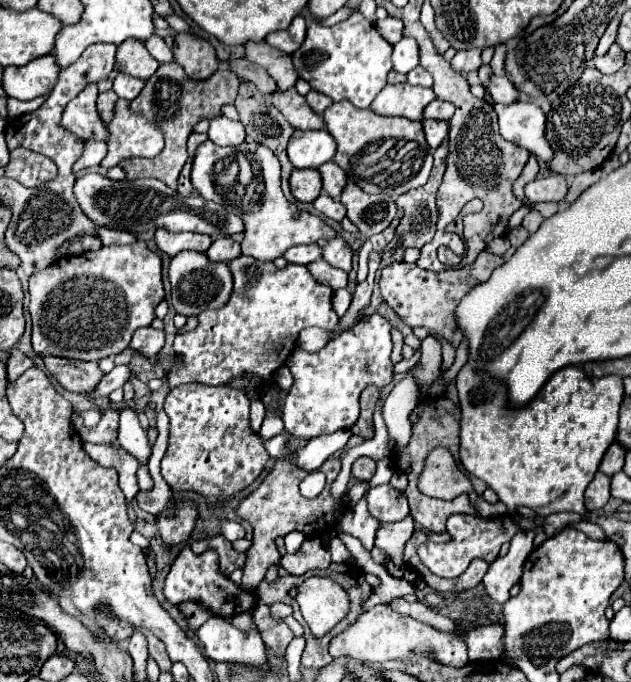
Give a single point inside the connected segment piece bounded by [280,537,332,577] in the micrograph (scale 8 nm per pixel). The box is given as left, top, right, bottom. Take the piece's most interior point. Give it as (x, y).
(313, 555)

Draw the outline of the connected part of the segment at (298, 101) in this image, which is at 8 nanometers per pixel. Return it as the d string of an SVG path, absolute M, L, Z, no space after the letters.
M276 91L272 103L282 111L294 129L324 129L324 117L316 115L298 91Z

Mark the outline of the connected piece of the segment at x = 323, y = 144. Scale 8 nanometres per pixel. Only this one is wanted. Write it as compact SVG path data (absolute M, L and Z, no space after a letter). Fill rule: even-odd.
M294 131L288 143L288 157L298 169L318 169L334 157L334 141L326 131Z

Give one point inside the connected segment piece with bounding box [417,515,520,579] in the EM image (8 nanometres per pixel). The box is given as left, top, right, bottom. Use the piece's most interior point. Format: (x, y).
(472, 538)

